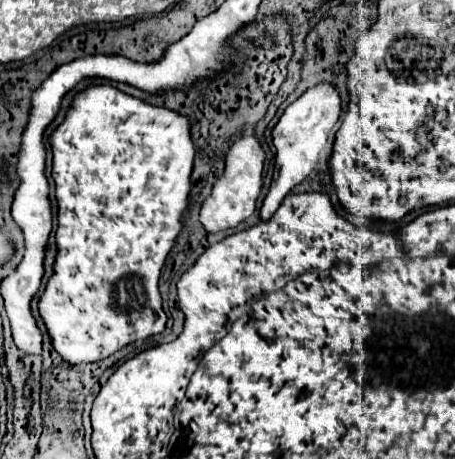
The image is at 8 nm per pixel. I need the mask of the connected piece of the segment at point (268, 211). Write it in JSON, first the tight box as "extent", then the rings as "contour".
{"extent":[259,84,341,220],"contour":[[[319,84],[311,90],[307,90],[291,106],[287,106],[279,124],[273,130],[273,144],[277,148],[275,170],[273,170],[271,188],[259,210],[259,220],[269,220],[275,214],[275,210],[279,208],[281,200],[291,192],[291,188],[309,176],[309,172],[315,168],[315,164],[319,160],[321,144],[327,142],[327,134],[333,128],[333,124],[337,122],[339,114],[341,114],[341,100],[339,100],[337,90],[331,84]]]}

